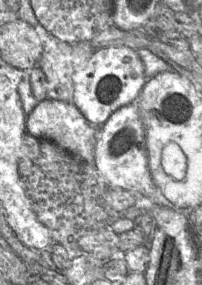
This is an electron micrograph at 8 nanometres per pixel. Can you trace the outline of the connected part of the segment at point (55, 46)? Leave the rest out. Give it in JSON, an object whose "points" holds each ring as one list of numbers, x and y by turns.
{"points":[[99,33,92,35,89,40,76,42,65,42,54,35,42,40,43,50,37,67,45,75,48,98,73,102,74,76,94,53,91,40]]}

